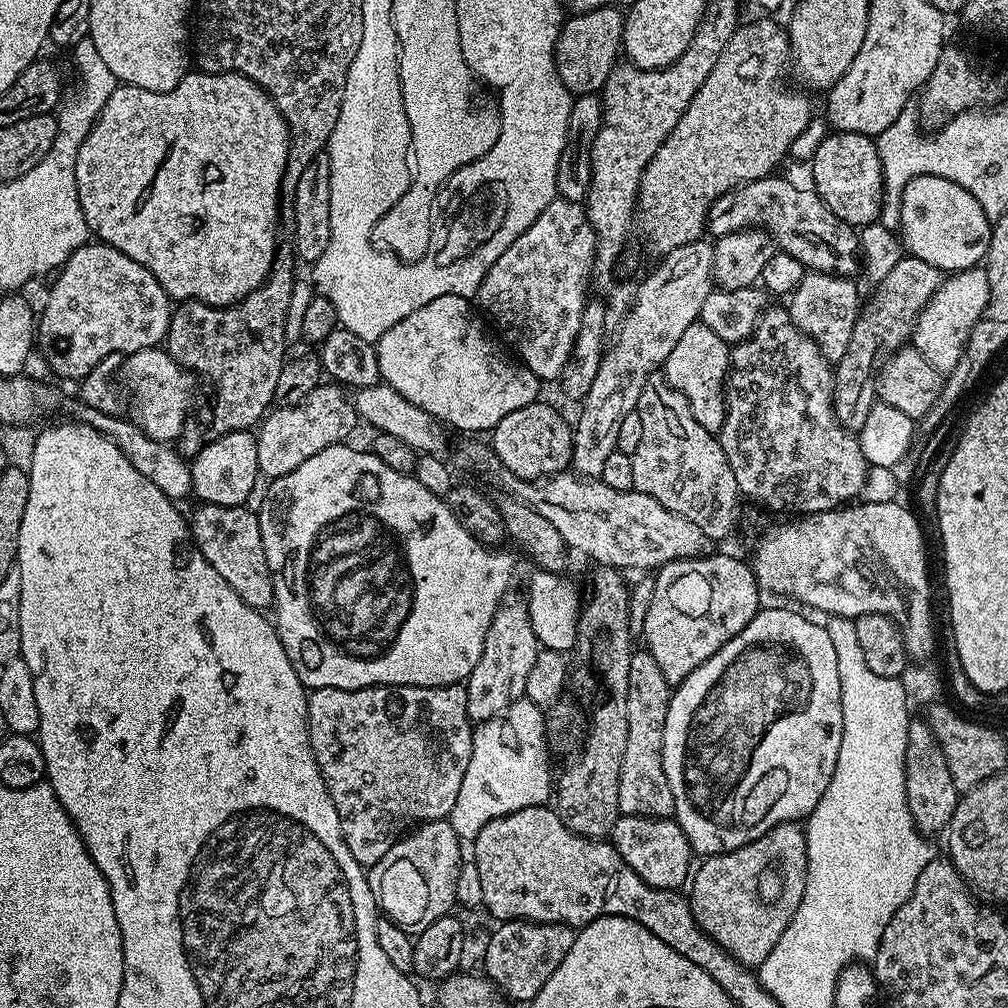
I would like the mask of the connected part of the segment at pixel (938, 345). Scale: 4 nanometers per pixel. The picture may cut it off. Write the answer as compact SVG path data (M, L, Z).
M972 267L945 275L938 290L932 295L930 302L926 302L926 306L912 325L911 347L916 348L918 354L922 354L922 358L926 358L926 362L930 362L936 372L952 372L954 366L964 357L966 342L974 326L988 309L989 298L990 284L983 267Z

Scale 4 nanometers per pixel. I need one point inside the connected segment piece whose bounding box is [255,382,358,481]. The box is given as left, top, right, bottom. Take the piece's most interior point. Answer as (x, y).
(325, 416)

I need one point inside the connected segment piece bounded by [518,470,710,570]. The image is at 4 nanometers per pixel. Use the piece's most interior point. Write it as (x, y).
(619, 529)

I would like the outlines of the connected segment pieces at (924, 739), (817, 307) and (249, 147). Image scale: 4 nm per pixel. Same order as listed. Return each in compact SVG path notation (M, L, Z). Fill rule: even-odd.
M912 718L908 721L903 769L906 778L906 802L912 815L912 825L923 836L929 838L935 837L935 832L943 833L950 818L954 818L954 810L961 793L957 792L954 786L954 778L950 774L946 754L942 754L942 746L938 746L938 738L934 738L934 730L930 730L927 719Z
M805 271L802 282L793 290L786 307L794 326L798 326L818 346L829 362L838 362L850 346L854 326L860 315L862 295L856 290L856 280L837 276L835 272Z
M189 71L188 75L169 92L142 90L133 84L117 86L114 94L106 98L102 114L95 126L82 142L76 163L76 189L82 214L88 223L88 231L97 241L117 248L122 254L134 258L166 290L173 301L200 300L203 304L213 304L216 308L227 308L229 304L246 298L254 289L261 288L272 273L272 263L276 260L276 223L280 220L280 196L284 183L284 171L288 165L288 127L281 119L278 106L273 103L263 88L257 87L253 80L242 78L236 72Z

